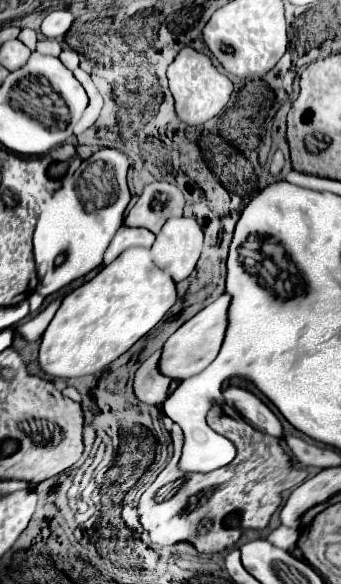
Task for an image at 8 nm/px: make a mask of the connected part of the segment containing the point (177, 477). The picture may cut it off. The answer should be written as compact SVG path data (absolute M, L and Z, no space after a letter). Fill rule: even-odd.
M214 405L208 413L208 425L220 435L228 437L236 445L238 455L226 467L210 473L182 473L178 471L180 443L176 443L174 457L158 479L146 489L138 505L140 523L150 533L150 539L158 545L186 541L192 543L200 553L218 553L230 549L240 539L242 529L264 529L274 511L280 507L284 489L298 487L306 479L306 471L294 467L290 455L280 447L280 441L256 431L236 409ZM234 515L240 517L240 527L232 525Z

